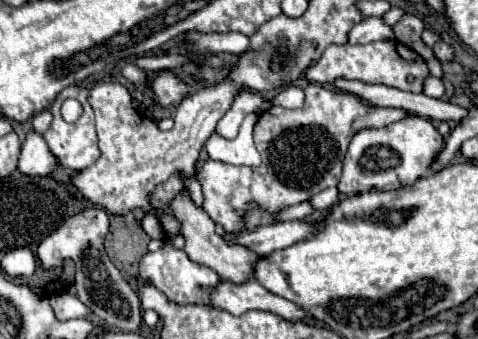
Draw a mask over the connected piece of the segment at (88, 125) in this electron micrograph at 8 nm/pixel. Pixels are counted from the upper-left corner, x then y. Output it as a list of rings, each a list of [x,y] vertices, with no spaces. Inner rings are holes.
[[[68,85],[68,87],[64,87],[64,91],[60,91],[60,95],[56,95],[56,99],[52,101],[50,111],[52,111],[52,115],[54,115],[54,121],[52,121],[52,125],[48,127],[48,131],[44,133],[46,143],[50,145],[50,151],[56,155],[56,159],[58,159],[64,167],[68,167],[68,169],[74,171],[74,173],[80,173],[80,171],[92,167],[92,165],[96,163],[96,159],[100,157],[100,149],[98,149],[96,127],[94,127],[94,111],[92,111],[92,107],[90,107],[90,103],[88,103],[88,87],[80,87],[80,85]],[[68,97],[78,99],[78,101],[82,103],[82,109],[84,109],[84,113],[80,115],[80,119],[78,119],[76,123],[66,123],[66,121],[60,117],[60,105],[62,105],[62,101],[68,99]]]

